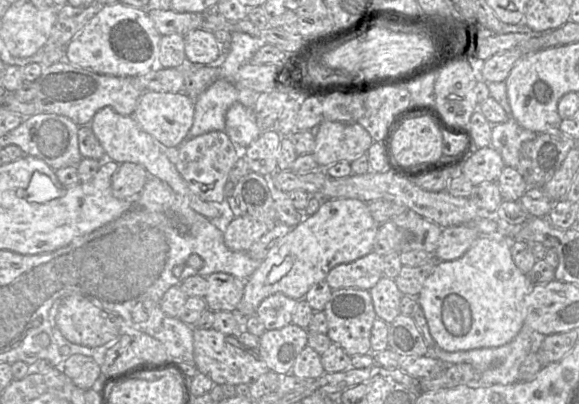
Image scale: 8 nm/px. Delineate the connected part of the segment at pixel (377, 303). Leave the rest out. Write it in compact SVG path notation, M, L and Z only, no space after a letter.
M382 277L369 292L377 318L389 324L400 315L403 294L394 279Z

